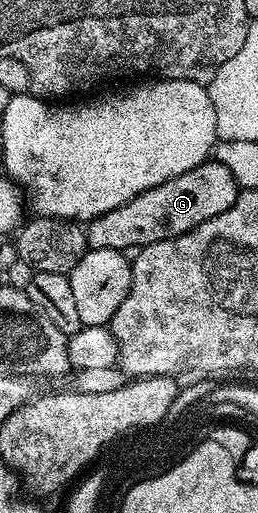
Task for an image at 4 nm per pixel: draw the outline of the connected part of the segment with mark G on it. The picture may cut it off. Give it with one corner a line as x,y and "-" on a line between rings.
208,160
197,168
165,180
165,184
149,188
133,196
133,200
90,219
85,226
88,247
92,250
131,252
166,238
176,238
197,228
205,220
225,212
225,208
229,208
237,200
240,189
233,178
233,172
225,164

